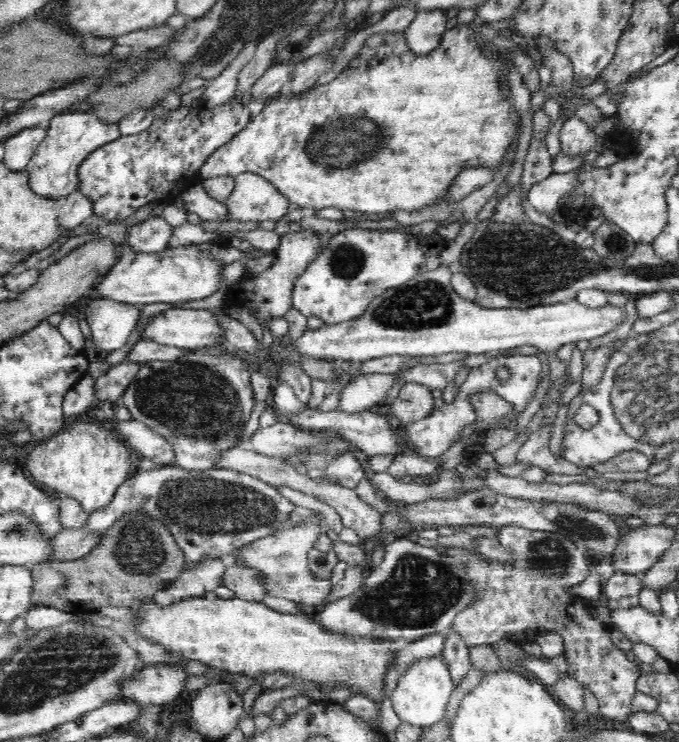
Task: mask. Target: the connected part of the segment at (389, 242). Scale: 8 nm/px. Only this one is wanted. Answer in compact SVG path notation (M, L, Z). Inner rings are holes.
M358 228L336 234L328 247L298 276L293 287L293 307L305 318L318 317L324 324L358 318L389 288L401 286L418 274L437 269L448 242L437 230L430 236Z

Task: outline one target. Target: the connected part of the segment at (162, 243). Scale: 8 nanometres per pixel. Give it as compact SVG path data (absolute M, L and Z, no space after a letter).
M162 215L146 218L130 228L128 246L134 252L156 254L169 248L173 227Z

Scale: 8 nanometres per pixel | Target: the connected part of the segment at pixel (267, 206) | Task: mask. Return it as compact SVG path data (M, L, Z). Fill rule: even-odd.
M250 171L237 174L236 188L224 203L232 220L242 222L277 221L286 214L289 204L274 185Z

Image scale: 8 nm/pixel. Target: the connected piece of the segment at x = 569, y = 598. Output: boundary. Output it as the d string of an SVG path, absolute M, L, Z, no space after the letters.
M504 526L498 532L498 540L516 555L514 566L510 566L488 557L482 558L477 552L442 546L436 540L420 538L415 532L408 536L418 545L444 548L442 555L468 563L472 582L478 587L477 602L462 610L451 625L451 630L468 646L492 644L504 637L535 649L538 637L554 631L564 641L562 654L568 663L567 672L594 694L599 702L601 721L628 723L642 672L637 663L627 659L626 653L612 643L610 632L613 626L594 620L585 608L584 599L570 592L586 579L592 568L584 549L555 532Z

